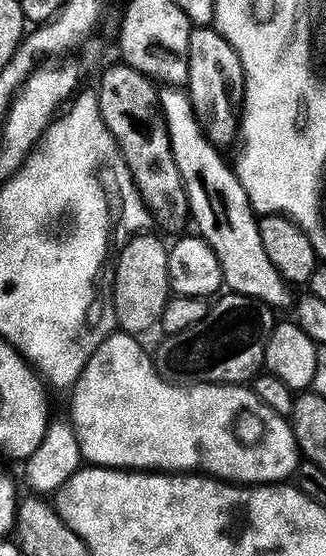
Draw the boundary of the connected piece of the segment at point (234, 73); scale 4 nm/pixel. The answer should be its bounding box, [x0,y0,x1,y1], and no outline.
[186,27,244,150]

